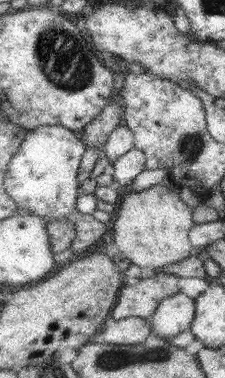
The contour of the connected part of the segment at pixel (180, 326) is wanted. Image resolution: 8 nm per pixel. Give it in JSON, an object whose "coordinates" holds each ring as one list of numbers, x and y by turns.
{"coordinates":[[182,292,165,297,151,318,153,333,162,338,172,338,190,330,197,312,197,301]]}

